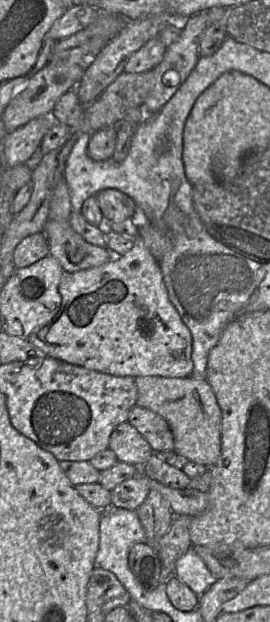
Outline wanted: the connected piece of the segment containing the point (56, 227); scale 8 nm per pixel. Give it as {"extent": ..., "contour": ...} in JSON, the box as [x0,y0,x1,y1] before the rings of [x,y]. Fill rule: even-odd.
{"extent":[43,177,112,273],"contour":[[[62,177],[55,186],[50,203],[49,213],[44,225],[43,233],[49,245],[49,255],[60,264],[63,272],[74,273],[90,269],[107,263],[112,254],[107,248],[92,245],[73,230],[70,225],[70,216],[73,212],[70,194],[66,181]]]}

